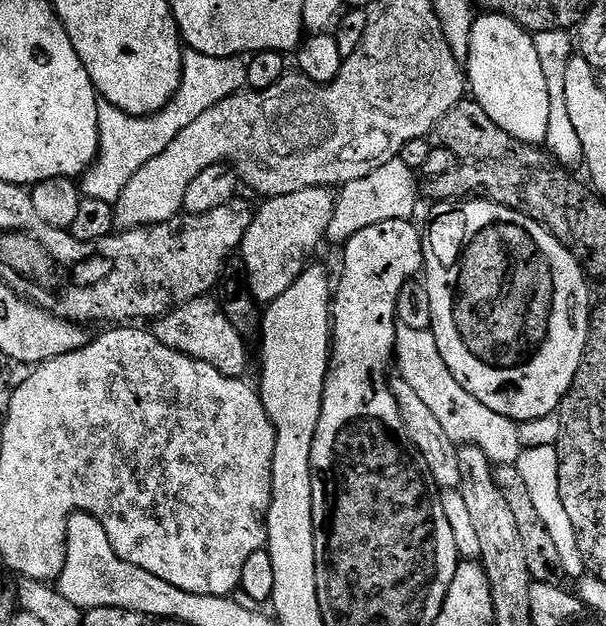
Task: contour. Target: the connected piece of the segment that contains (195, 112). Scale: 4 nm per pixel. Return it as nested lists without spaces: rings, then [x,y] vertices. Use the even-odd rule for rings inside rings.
[[[190,51],[182,61],[182,80],[178,91],[170,98],[169,103],[164,105],[164,109],[160,109],[155,115],[126,115],[119,107],[113,107],[105,101],[99,102],[98,157],[94,166],[81,176],[81,194],[88,199],[104,201],[111,205],[117,204],[120,193],[124,193],[124,185],[128,185],[128,181],[132,181],[132,177],[136,177],[136,173],[144,169],[144,165],[148,165],[148,161],[152,161],[154,157],[160,157],[160,153],[164,153],[164,149],[168,149],[168,145],[172,145],[172,141],[176,141],[178,134],[188,129],[188,125],[192,125],[196,117],[208,113],[208,109],[220,105],[220,101],[228,97],[239,94],[245,87],[246,64],[241,58],[221,59],[201,55],[198,51]]]

